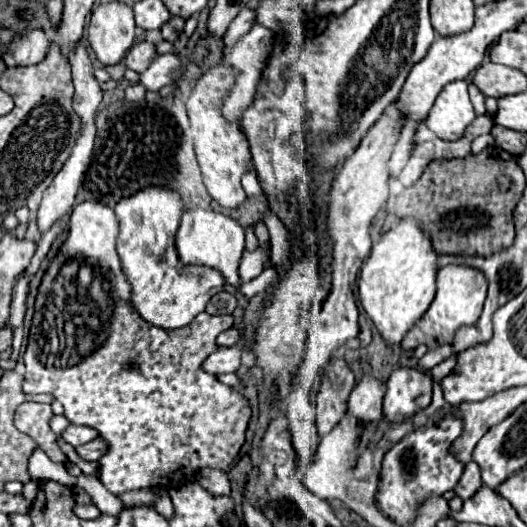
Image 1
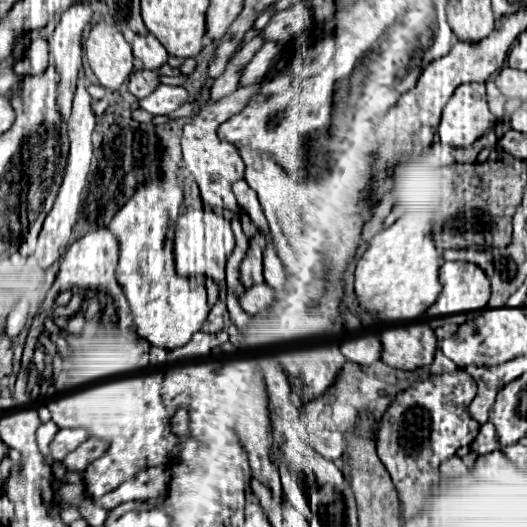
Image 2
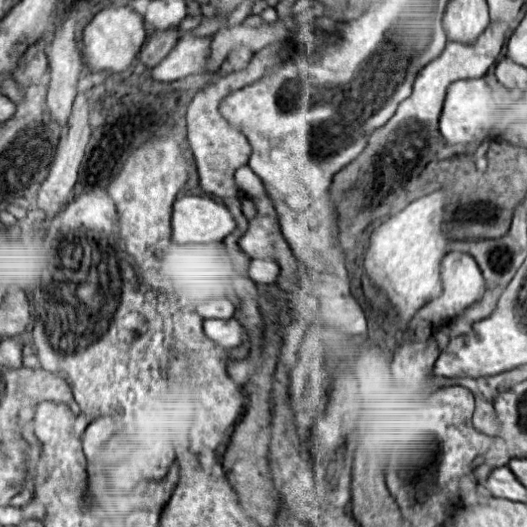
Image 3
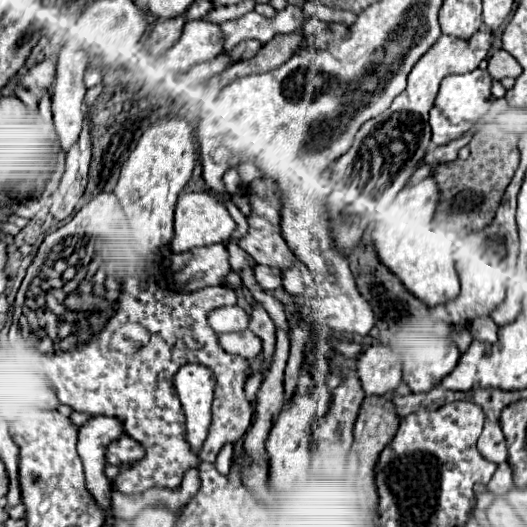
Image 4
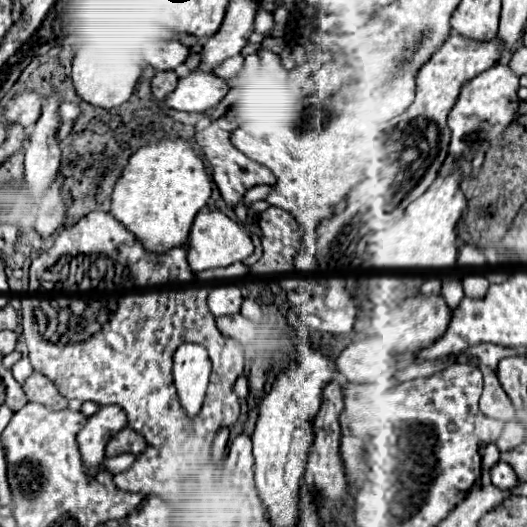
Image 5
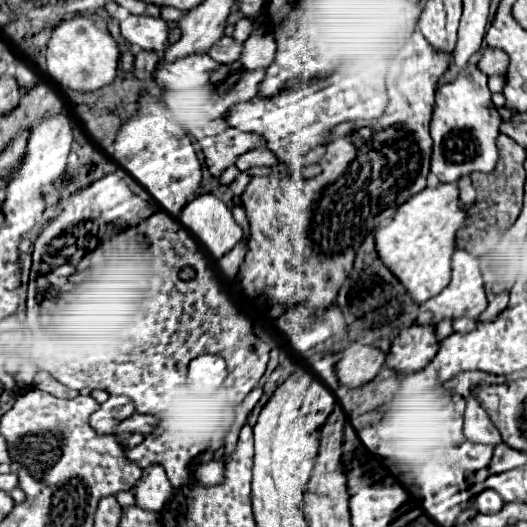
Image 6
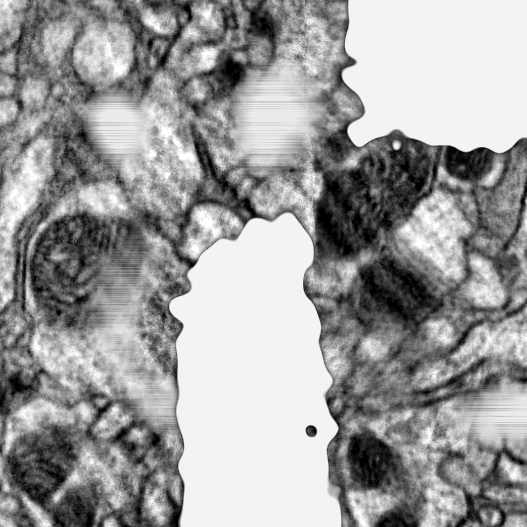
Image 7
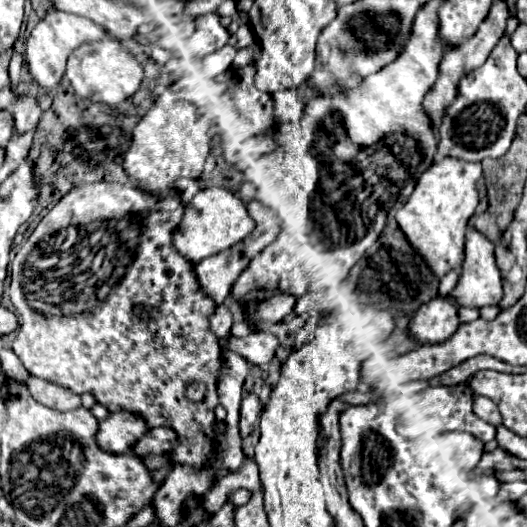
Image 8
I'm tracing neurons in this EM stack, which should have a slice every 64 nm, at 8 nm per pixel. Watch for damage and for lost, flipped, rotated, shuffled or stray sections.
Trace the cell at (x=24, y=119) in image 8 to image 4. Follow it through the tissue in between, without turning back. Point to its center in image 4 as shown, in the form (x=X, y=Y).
(x=42, y=76)

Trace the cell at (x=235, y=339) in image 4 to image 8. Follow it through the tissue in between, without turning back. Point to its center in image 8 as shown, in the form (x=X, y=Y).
(x=259, y=348)

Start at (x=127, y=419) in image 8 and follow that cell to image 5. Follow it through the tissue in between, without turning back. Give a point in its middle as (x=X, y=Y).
(x=106, y=422)

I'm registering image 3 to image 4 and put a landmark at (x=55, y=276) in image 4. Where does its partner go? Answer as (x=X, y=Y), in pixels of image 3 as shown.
(x=63, y=267)

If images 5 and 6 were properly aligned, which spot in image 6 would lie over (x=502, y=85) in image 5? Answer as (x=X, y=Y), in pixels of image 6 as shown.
(x=470, y=92)

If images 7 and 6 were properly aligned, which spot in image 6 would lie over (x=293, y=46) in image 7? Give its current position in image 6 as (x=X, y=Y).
(x=295, y=43)

